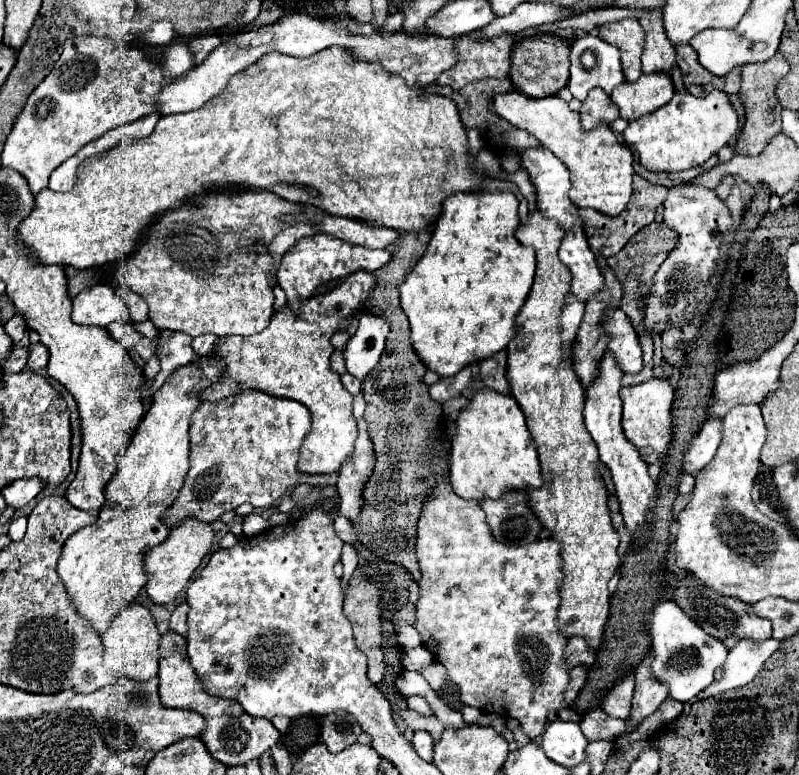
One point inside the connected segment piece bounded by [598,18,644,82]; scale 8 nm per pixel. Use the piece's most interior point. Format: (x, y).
(627, 35)

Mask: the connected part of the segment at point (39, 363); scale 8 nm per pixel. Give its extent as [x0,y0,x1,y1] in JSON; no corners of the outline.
[28,344,50,370]

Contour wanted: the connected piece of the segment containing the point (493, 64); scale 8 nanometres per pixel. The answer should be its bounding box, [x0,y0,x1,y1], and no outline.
[436,34,514,90]

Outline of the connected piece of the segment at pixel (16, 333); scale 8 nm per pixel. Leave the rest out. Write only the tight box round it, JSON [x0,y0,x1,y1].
[6,314,28,342]

